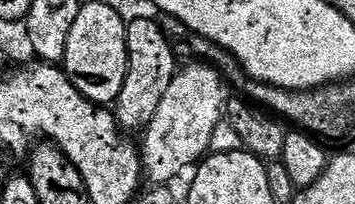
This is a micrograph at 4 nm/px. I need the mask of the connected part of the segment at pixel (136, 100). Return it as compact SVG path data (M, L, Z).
M140 17L137 21L129 20L128 26L128 74L122 87L120 97L114 102L114 116L125 130L143 130L154 119L154 111L158 111L158 103L162 103L162 95L166 95L166 87L170 87L172 78L178 72L176 57L172 54L174 45L168 41L160 29L160 22L148 17Z

